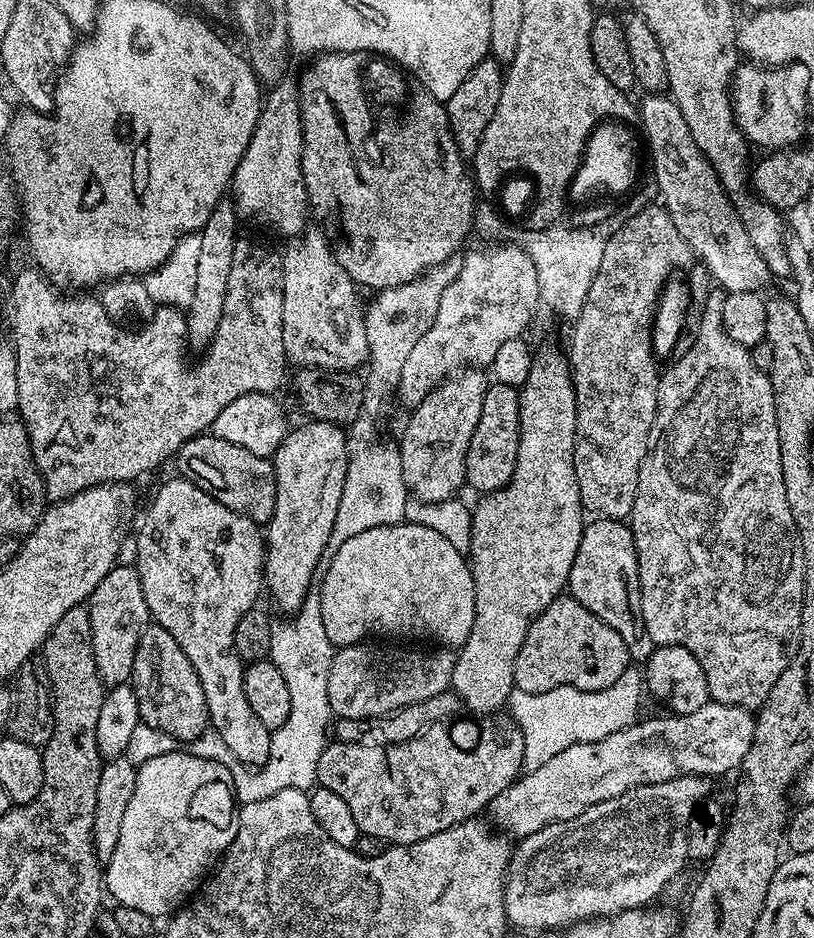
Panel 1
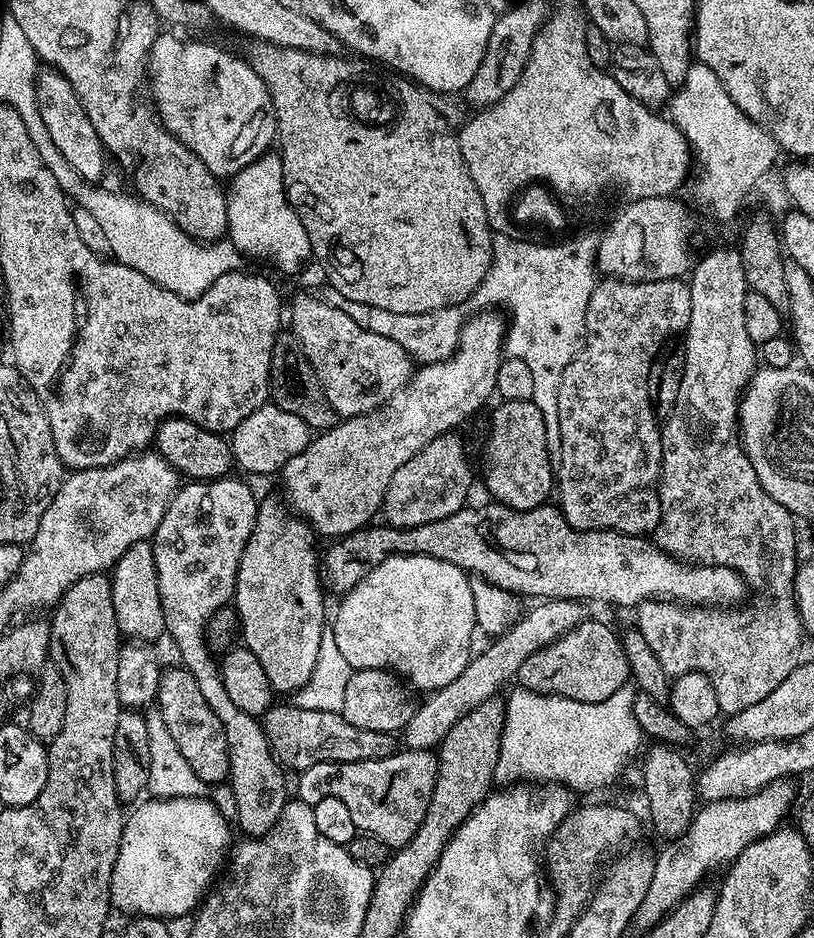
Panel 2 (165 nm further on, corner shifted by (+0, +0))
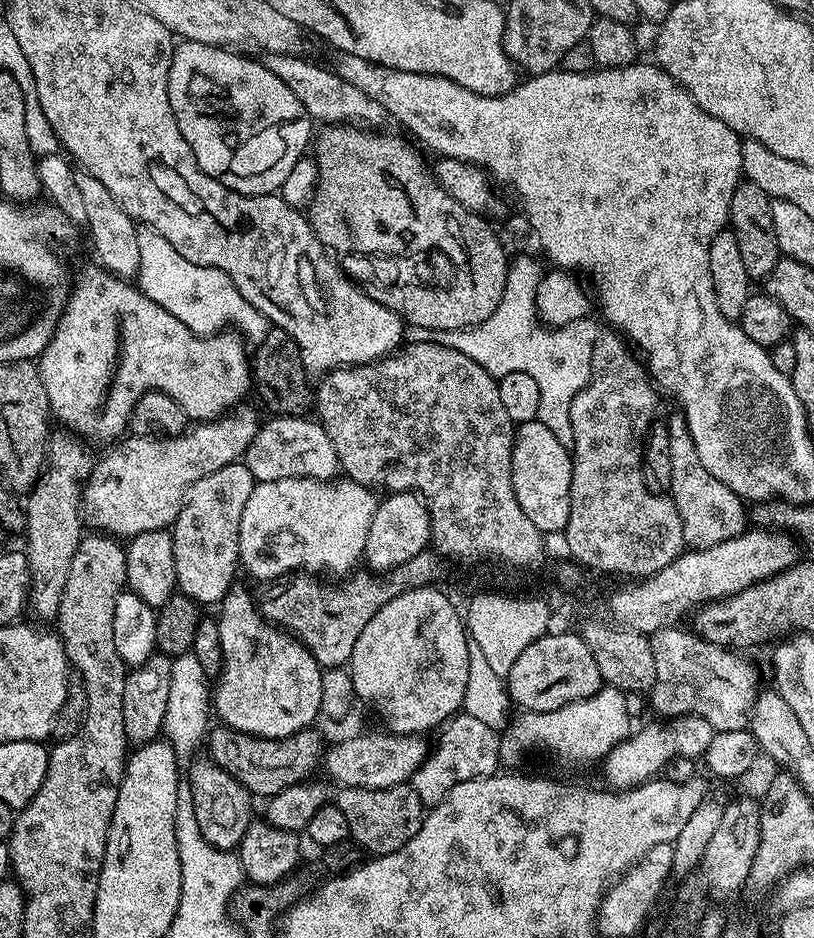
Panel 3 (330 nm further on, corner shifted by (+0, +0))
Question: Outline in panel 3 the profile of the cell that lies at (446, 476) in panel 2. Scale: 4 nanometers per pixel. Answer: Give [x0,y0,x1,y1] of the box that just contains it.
[363,492,432,574]

